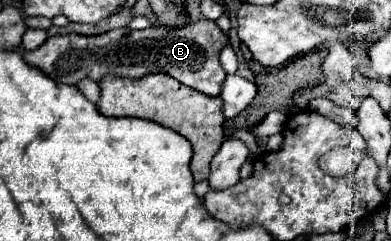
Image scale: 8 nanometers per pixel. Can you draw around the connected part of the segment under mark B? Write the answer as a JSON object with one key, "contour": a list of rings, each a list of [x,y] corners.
{"contour":[[[196,19],[184,27],[156,25],[142,31],[128,31],[122,27],[102,35],[52,35],[38,49],[24,51],[24,59],[54,81],[66,85],[76,85],[86,77],[92,81],[102,81],[106,75],[140,79],[148,73],[160,71],[200,93],[220,95],[226,77],[226,71],[220,65],[220,51],[226,43],[228,37],[214,21]]]}

